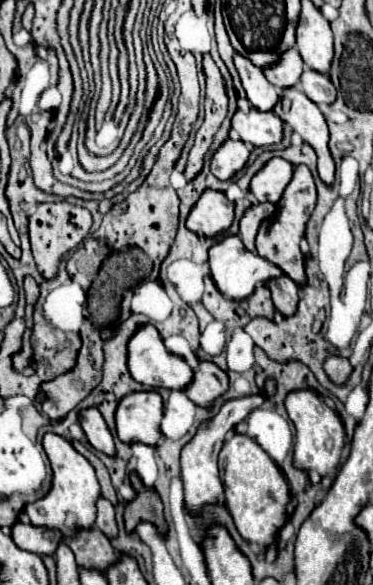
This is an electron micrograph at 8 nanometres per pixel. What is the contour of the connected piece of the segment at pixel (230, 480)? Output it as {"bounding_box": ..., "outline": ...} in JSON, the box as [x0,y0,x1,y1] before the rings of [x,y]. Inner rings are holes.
{"bounding_box":[220,432,290,546],"outline":[[[234,432],[222,446],[220,458],[220,478],[224,482],[226,504],[234,516],[234,524],[244,540],[250,544],[270,546],[276,542],[276,534],[284,524],[284,506],[290,498],[290,488],[274,464],[274,460],[246,434]]]}

